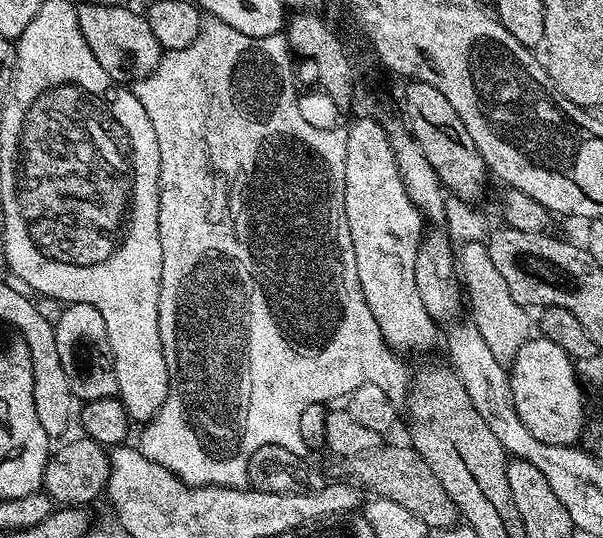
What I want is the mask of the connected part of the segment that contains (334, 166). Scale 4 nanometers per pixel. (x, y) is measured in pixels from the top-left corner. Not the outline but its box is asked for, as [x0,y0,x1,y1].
[132,17,409,487]

